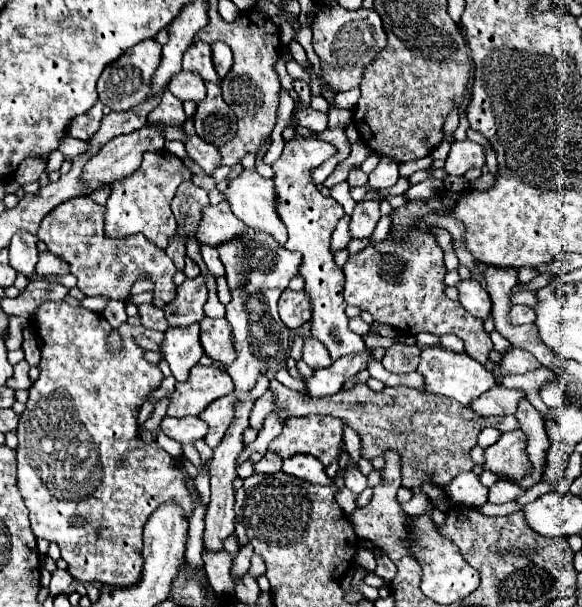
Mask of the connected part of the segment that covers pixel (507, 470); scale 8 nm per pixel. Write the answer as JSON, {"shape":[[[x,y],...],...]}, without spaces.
{"shape":[[[511,430],[501,434],[499,442],[485,450],[485,470],[497,472],[503,478],[523,478],[531,468],[525,456],[527,436],[521,430]]]}

